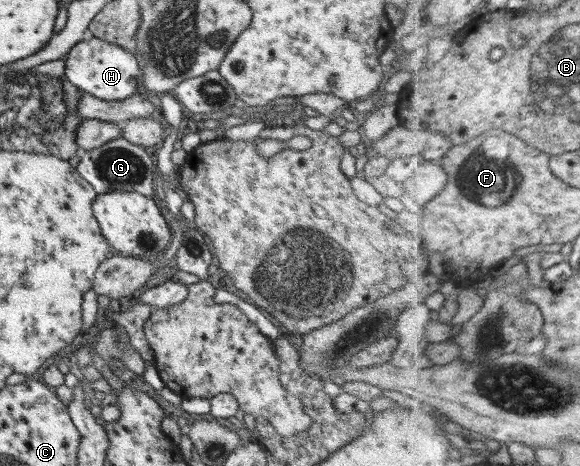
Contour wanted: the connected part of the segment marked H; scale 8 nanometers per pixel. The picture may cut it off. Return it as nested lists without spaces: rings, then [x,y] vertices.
[[[85,34],[82,41],[66,52],[64,59],[64,77],[83,94],[106,101],[125,100],[136,94],[139,68],[129,50]]]

